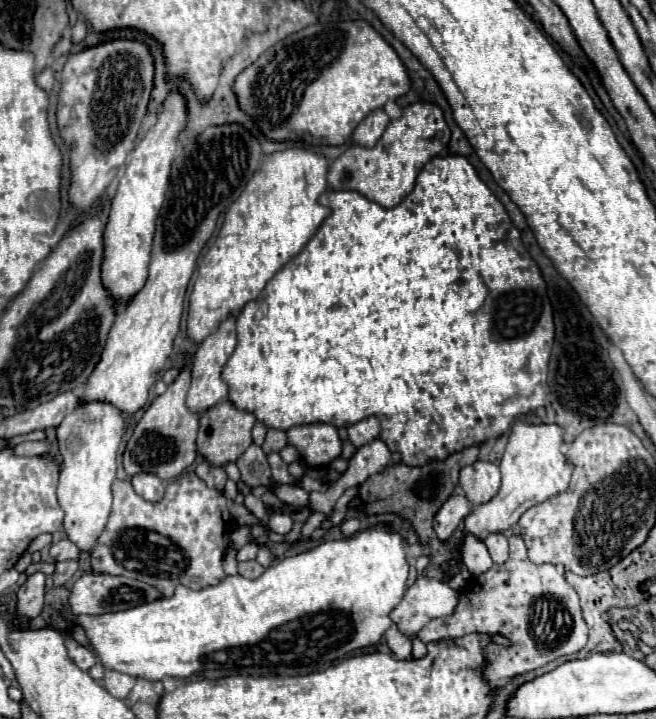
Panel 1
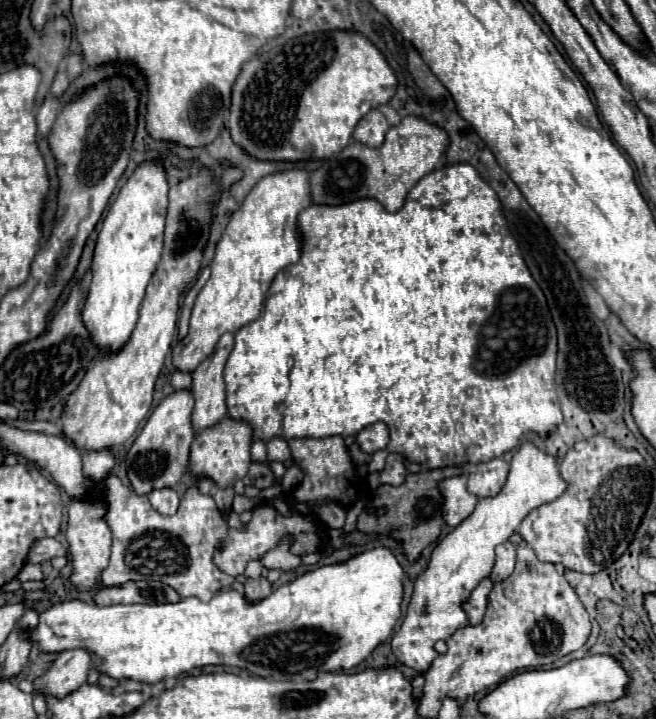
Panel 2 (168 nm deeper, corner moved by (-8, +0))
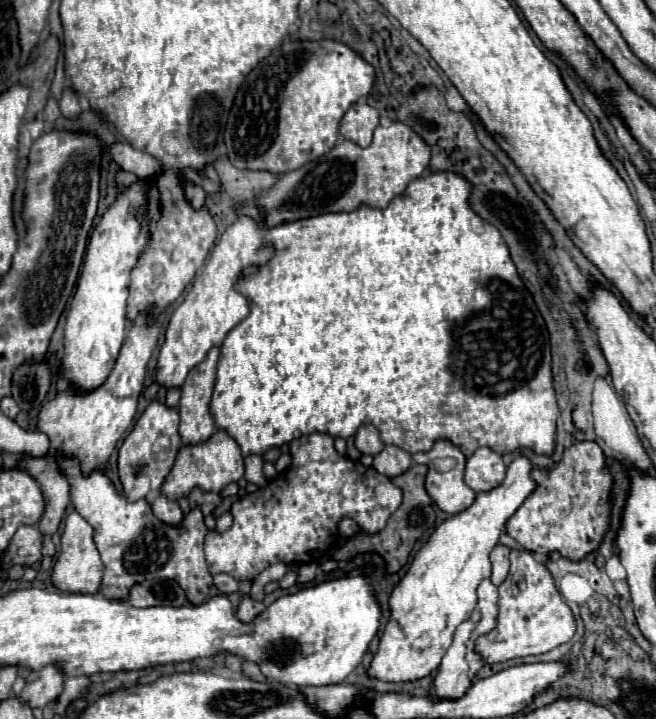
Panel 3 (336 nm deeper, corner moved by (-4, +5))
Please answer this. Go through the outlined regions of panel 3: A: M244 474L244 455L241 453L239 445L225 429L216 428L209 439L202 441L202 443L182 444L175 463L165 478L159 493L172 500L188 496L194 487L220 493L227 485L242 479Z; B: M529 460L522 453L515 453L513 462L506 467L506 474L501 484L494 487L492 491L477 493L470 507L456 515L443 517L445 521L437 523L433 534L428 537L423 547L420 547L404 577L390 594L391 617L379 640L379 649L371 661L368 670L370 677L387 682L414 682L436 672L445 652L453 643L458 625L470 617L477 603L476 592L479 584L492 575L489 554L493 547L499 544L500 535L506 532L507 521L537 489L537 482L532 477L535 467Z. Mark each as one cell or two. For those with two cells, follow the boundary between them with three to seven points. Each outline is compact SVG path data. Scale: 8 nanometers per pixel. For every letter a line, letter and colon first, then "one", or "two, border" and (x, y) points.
A: one
B: one

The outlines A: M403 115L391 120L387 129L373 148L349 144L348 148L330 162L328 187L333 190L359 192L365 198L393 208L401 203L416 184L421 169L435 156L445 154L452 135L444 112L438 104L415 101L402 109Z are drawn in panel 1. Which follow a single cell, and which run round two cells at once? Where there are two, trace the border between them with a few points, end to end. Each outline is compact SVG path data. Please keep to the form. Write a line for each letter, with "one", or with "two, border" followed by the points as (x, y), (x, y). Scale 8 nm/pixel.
A: one

